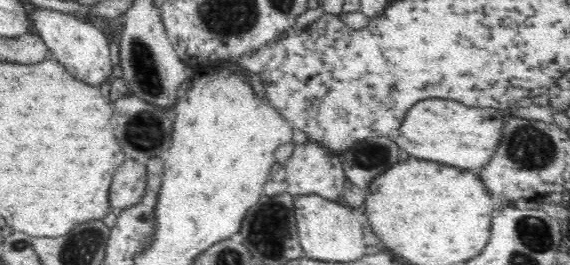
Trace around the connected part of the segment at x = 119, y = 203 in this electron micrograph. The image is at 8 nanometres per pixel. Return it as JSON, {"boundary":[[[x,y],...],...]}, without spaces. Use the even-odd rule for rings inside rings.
{"boundary":[[[123,158],[120,168],[113,172],[109,208],[118,211],[137,204],[145,194],[146,182],[146,166],[133,159]]]}

